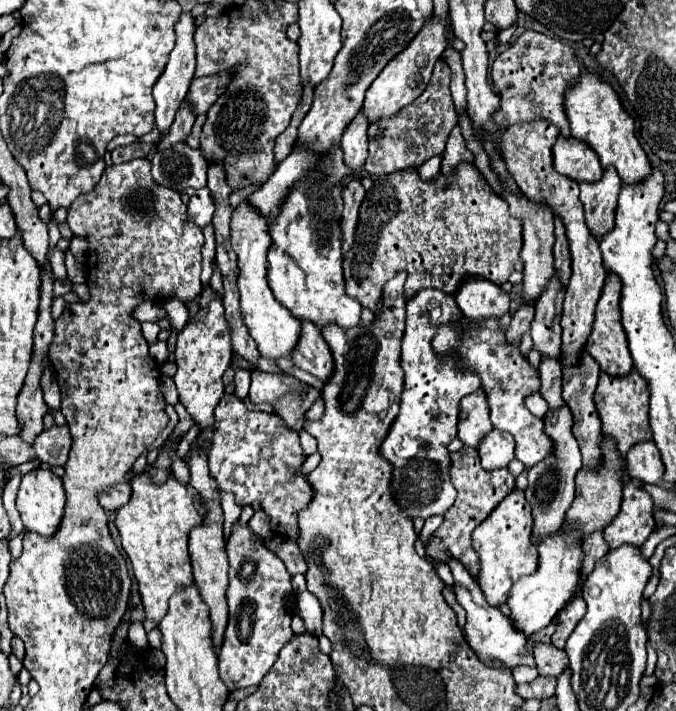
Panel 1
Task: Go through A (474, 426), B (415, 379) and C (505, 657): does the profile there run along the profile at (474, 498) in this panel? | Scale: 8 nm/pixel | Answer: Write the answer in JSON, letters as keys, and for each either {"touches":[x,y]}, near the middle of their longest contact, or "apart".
{"A":{"touches":[469,446]},"B":{"touches":[452,484]},"C":{"touches":[464,566]}}

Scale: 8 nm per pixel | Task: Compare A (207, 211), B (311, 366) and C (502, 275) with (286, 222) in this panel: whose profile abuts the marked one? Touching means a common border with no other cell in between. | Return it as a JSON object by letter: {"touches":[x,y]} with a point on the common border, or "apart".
{"A":"apart","B":{"touches":[310,321]},"C":{"touches":[345,284]}}

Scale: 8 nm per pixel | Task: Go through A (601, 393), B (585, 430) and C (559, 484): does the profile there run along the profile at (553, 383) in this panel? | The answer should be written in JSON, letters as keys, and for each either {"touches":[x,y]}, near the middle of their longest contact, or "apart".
{"A":"apart","B":{"touches":[561,387]},"C":{"touches":[556,408]}}

